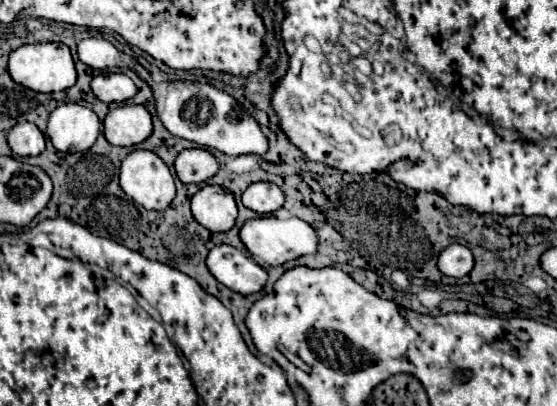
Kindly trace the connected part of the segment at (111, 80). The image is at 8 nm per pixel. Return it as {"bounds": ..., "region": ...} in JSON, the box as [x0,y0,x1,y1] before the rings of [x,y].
{"bounds":[92,73,136,103],"region":[[[108,73],[92,79],[92,91],[104,103],[124,103],[136,95],[136,85],[122,73]]]}

